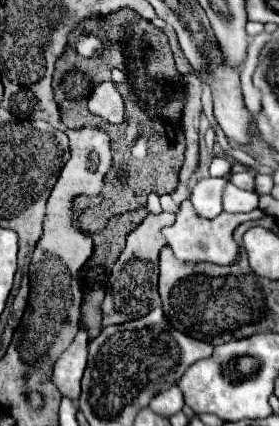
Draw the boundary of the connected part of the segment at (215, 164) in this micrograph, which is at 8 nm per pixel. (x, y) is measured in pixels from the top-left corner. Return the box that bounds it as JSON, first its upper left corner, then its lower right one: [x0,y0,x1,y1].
[210,158,232,177]

